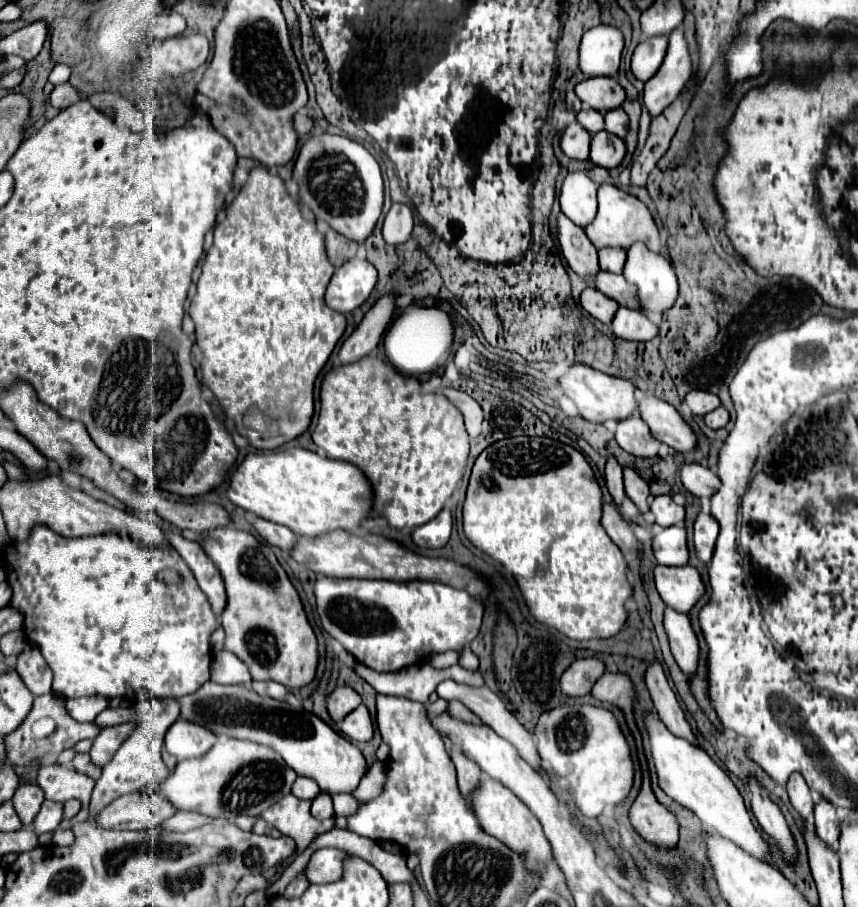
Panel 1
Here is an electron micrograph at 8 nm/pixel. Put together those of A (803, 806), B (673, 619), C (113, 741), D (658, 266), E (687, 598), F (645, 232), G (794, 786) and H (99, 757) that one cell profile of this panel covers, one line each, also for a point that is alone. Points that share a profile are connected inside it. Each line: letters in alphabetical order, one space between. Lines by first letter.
A G
B
C H
D
E
F

